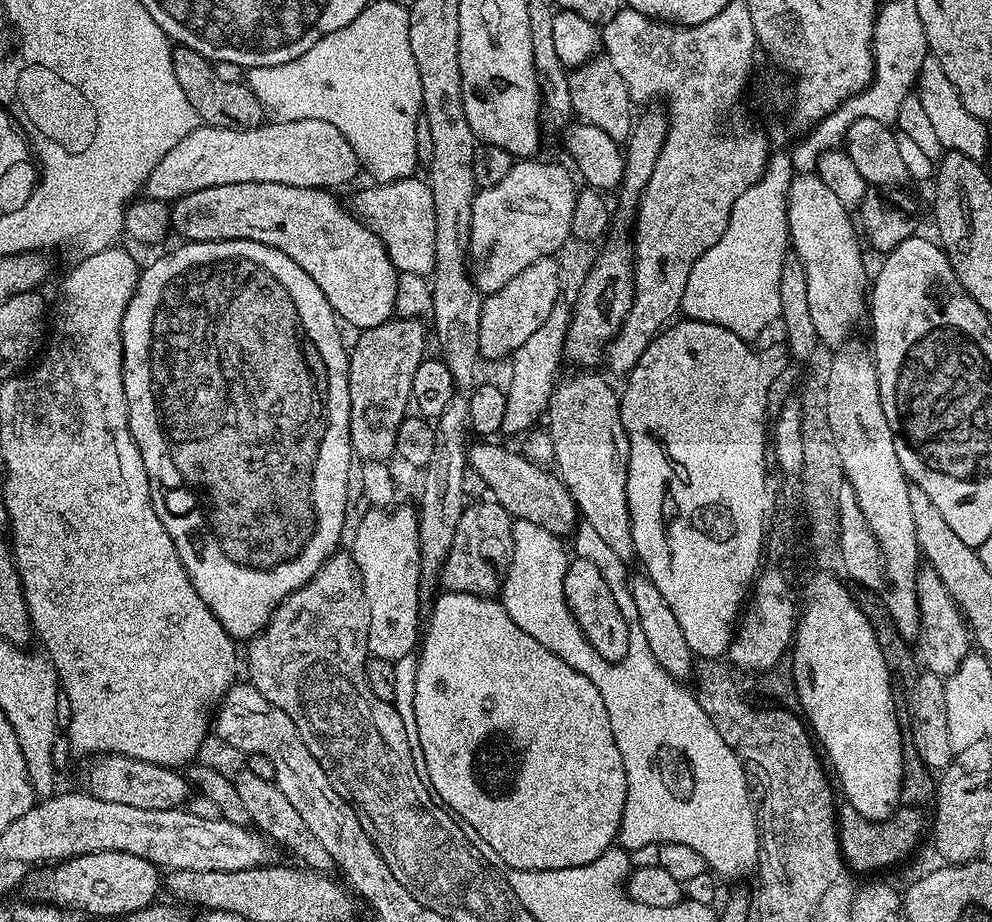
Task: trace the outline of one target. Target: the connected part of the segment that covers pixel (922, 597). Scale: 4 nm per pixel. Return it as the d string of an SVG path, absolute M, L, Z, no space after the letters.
M921 567L916 576L916 592L919 594L920 610L919 663L927 671L947 678L954 674L954 670L958 670L958 666L962 666L964 659L970 655L970 629L950 590L946 590L942 578L938 578L933 568Z

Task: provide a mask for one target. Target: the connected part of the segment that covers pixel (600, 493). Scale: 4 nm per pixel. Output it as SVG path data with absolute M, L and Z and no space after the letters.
M584 370L580 376L572 376L569 380L561 379L553 387L552 396L548 400L546 424L548 420L548 436L552 439L552 456L556 459L555 471L576 503L576 511L583 523L594 526L594 531L622 558L631 561L636 555L634 538L632 537L632 519L626 498L626 478L628 477L628 435L622 426L620 417L620 396L592 370Z

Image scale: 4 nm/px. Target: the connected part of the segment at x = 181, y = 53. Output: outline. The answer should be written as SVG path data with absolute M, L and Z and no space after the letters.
M183 46L173 47L172 61L174 74L178 78L178 86L190 98L190 106L194 106L197 117L205 125L214 128L259 128L266 120L266 109L258 102L258 98L248 89L247 83L235 84L215 72L213 61L202 54Z

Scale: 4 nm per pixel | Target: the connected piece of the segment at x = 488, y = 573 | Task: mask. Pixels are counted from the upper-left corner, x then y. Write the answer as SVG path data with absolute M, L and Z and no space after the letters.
M491 498L472 502L458 518L450 554L442 566L439 583L445 592L461 592L475 596L495 597L502 588L502 573L512 556L512 517L502 505Z

